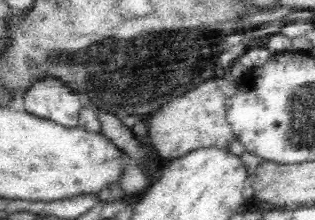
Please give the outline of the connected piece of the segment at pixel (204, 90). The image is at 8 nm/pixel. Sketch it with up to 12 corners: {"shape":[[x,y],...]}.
{"shape":[[233,78],[206,80],[152,113],[160,159],[235,139],[226,98]]}

